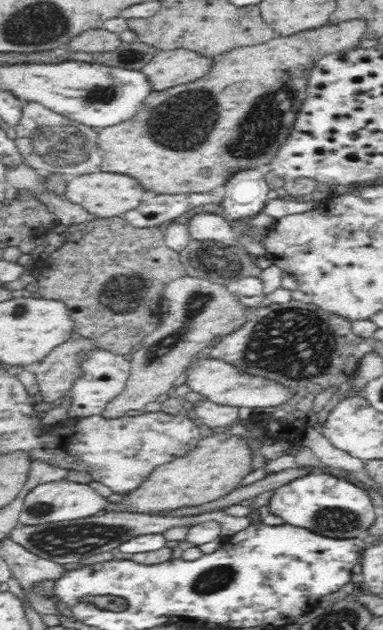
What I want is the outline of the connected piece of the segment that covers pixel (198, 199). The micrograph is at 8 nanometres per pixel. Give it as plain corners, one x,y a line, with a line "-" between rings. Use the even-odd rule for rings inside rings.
220,191
208,194
155,194
148,196
135,210
124,214
122,218
134,227
163,228
195,207
208,204
222,205
222,201

